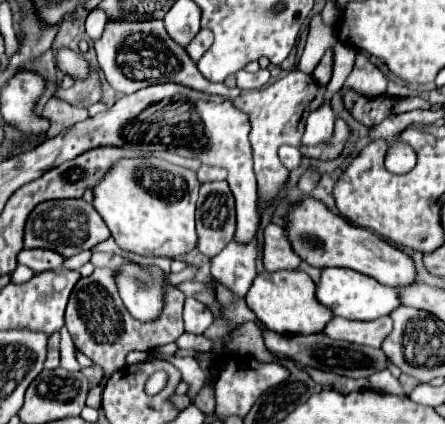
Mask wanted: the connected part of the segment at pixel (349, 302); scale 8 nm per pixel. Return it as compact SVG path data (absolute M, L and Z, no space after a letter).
M324 269L320 275L320 283L316 285L316 299L320 305L328 307L334 317L352 319L352 321L372 321L378 317L390 315L398 303L398 291L378 283L372 277L366 277L352 269Z

